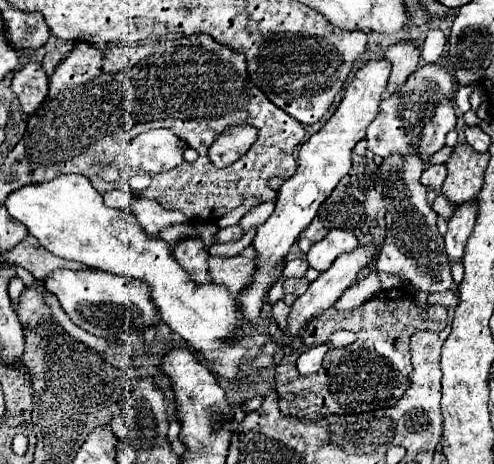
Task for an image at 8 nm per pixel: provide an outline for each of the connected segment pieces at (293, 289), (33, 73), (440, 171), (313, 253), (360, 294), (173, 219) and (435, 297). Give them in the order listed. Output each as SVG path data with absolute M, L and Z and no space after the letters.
M290 277L290 279L286 279L284 281L284 291L286 293L292 293L292 295L302 295L304 291L308 289L308 279L304 279L304 277Z
M26 63L12 77L12 91L20 101L20 109L32 115L48 95L48 75L40 63Z
M428 165L424 171L422 171L422 183L428 187L428 189L438 189L442 185L446 177L446 165Z
M332 229L328 231L328 235L318 241L316 245L310 247L310 251L306 253L306 259L308 259L308 265L314 267L316 271L326 271L334 259L342 253L352 253L354 249L358 247L358 241L352 233L348 231L342 231L342 229Z
M370 273L366 279L362 279L360 283L354 283L352 287L348 287L342 297L336 301L336 309L350 309L356 305L362 305L364 301L372 299L378 291L382 289L380 285L380 277L378 273Z
M136 197L130 207L128 207L140 227L150 235L150 237L158 237L158 233L170 225L176 225L176 223L188 223L186 217L182 217L182 213L176 213L176 211L166 211L162 209L156 201L152 199L142 199L142 197Z
M446 291L446 293L432 293L432 295L428 297L428 305L444 305L444 307L448 309L448 321L452 321L454 307L458 305L456 293L452 293L452 291Z

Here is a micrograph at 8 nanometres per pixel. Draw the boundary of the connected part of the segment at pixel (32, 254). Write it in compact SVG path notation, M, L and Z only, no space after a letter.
M26 237L20 245L16 245L10 253L4 255L6 261L20 265L24 269L28 269L40 283L44 283L56 269L88 269L86 265L80 265L76 261L68 261L62 257L56 257L52 253L48 253L38 241L36 237Z

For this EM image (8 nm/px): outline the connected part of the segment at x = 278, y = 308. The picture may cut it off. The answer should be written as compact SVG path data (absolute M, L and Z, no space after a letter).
M280 299L272 305L272 317L276 319L279 328L284 329L287 325L287 318L290 313L290 307L286 307L286 303Z

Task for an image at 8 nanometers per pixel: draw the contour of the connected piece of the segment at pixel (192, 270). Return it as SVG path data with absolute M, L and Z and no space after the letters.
M182 241L178 247L174 247L174 257L178 265L188 273L188 277L198 285L212 281L206 265L208 251L206 245L200 245L200 241Z

